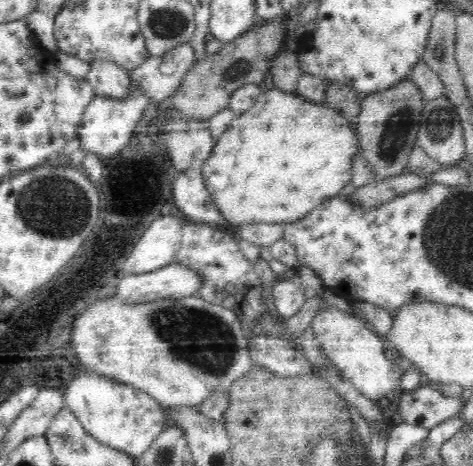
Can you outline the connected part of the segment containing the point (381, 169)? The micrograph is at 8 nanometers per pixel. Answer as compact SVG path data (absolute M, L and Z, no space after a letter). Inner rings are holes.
M408 77L386 91L376 91L361 99L360 113L354 119L360 147L358 153L373 169L374 180L390 179L408 170L408 155L422 127L419 121L425 103L422 92Z

